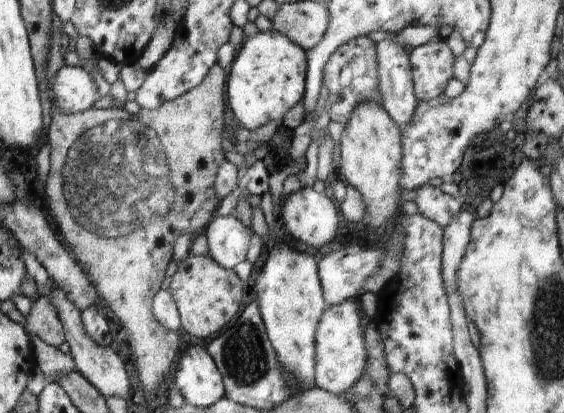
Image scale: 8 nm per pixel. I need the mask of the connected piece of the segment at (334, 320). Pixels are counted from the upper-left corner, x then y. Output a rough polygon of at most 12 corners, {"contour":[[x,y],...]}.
{"contour":[[357,300],[330,305],[315,332],[313,385],[342,395],[367,350]]}

